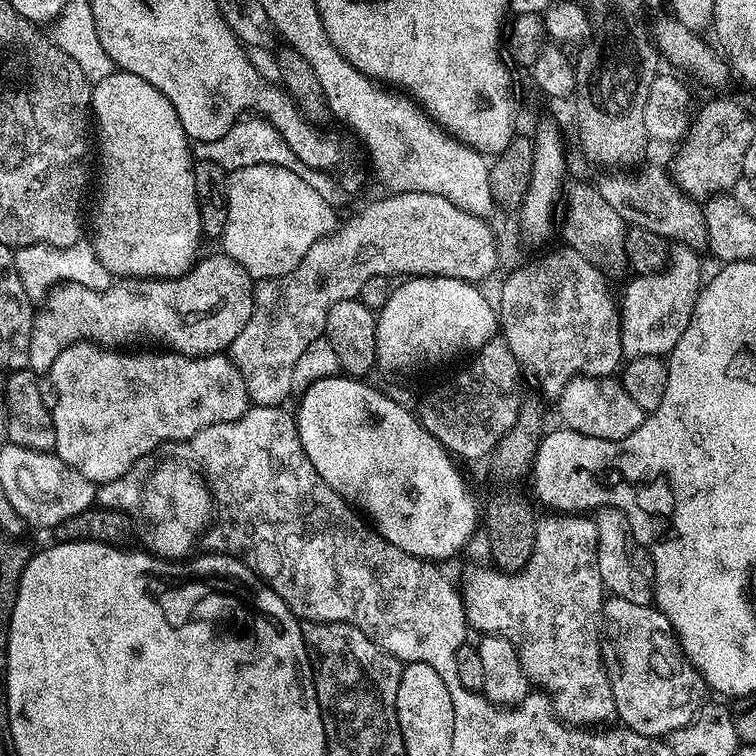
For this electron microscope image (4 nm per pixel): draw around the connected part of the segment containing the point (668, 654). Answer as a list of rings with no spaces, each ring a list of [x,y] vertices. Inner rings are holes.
[[[609,595],[602,609],[600,653],[610,678],[619,723],[631,732],[667,737],[697,716],[705,703],[706,685],[700,672],[684,655],[670,622],[655,606],[638,606]]]

